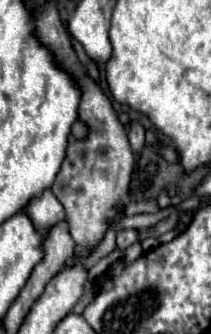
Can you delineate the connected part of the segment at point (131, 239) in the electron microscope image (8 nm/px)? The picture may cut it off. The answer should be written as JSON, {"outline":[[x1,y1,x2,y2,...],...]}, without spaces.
{"outline":[[130,229,130,231,122,231,122,233,118,233,118,239,116,239,116,247,120,249,120,251,124,251,124,249,128,249,130,245,134,245,138,241,138,231,136,229]]}

